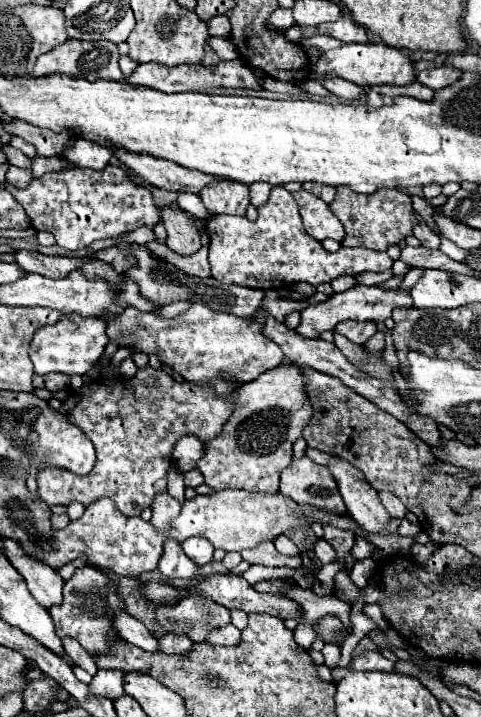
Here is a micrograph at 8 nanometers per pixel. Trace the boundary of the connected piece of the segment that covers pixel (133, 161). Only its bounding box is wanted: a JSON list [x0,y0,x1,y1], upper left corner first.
[112,148,224,194]

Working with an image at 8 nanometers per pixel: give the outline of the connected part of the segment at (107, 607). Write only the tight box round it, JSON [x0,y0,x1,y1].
[50,566,124,652]

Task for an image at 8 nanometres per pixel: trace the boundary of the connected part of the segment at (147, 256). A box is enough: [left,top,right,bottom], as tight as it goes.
[120,244,264,318]

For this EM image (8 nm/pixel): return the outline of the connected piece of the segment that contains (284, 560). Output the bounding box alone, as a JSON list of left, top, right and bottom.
[240,540,302,568]

